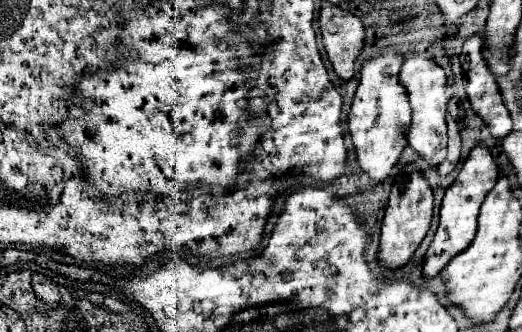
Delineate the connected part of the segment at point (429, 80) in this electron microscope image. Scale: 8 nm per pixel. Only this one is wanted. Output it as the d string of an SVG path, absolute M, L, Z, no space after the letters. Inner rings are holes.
M411 55L403 63L399 81L403 83L403 87L407 91L411 111L413 111L411 123L405 129L405 137L407 137L409 145L415 149L415 153L419 157L423 157L429 167L439 167L447 159L447 125L445 125L447 77L445 77L445 71L427 57Z

